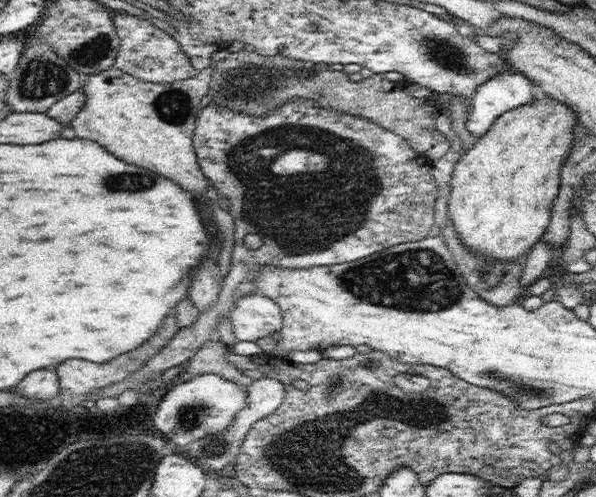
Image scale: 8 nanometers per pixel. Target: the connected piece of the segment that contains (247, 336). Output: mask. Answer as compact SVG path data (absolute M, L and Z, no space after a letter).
M258 291L240 297L229 316L239 342L257 342L271 337L281 331L284 320L279 305Z

